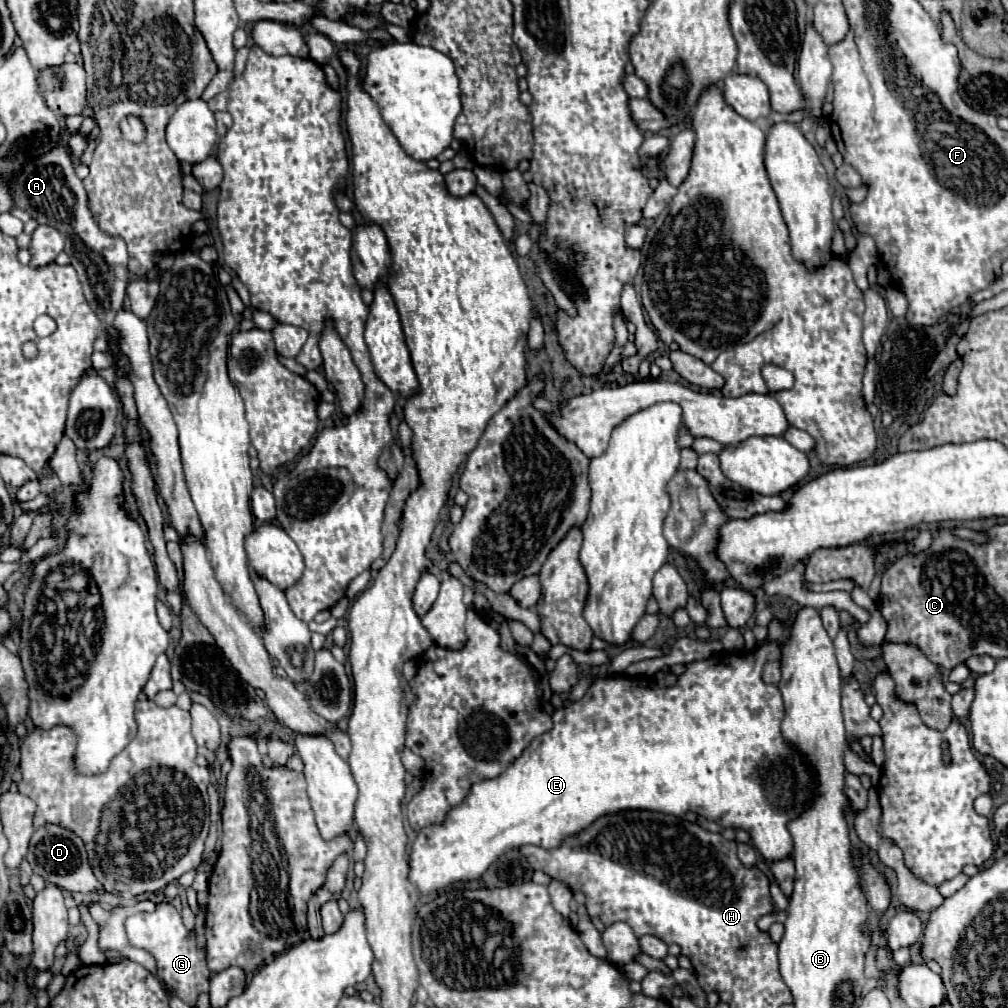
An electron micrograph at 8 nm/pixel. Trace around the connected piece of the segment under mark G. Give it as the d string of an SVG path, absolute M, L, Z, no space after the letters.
M161 903L155 911L135 913L125 921L125 931L133 947L149 951L157 961L157 977L163 979L185 1003L195 1005L197 995L209 989L211 971L205 965L205 955L197 949L195 939L187 935L181 913L171 903Z

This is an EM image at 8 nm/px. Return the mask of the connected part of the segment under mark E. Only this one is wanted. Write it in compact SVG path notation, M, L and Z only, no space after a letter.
M765 643L761 647L757 647L753 653L729 653L729 651L721 651L705 661L693 661L687 665L685 673L679 677L679 681L673 687L655 687L653 689L653 681L651 679L629 679L629 677L605 677L605 679L597 679L589 691L579 699L573 701L561 709L557 709L553 713L553 729L539 735L537 739L533 739L533 743L523 751L523 755L519 759L515 759L507 771L503 771L501 775L493 777L493 779L483 779L479 783L475 783L469 791L469 795L463 799L463 803L451 807L445 815L445 821L441 825L429 825L423 827L417 837L415 843L411 847L411 857L409 857L409 881L417 887L417 891L421 895L429 895L433 891L441 891L453 883L467 883L467 881L477 881L483 877L483 873L505 853L513 851L513 849L521 849L523 845L539 845L545 849L555 849L561 847L565 839L585 831L593 821L597 821L599 817L605 815L615 815L619 811L631 811L631 809L641 809L641 811L659 811L665 815L675 815L681 817L687 811L693 811L705 819L711 819L715 823L721 823L723 827L741 827L751 835L753 845L761 851L761 855L767 861L777 861L777 859L785 859L789 857L791 849L793 849L793 841L791 835L787 831L787 821L795 819L803 807L805 801L809 801L813 797L813 787L815 781L807 769L807 765L803 765L801 755L783 741L781 737L781 721L785 715L783 709L783 701L781 701L781 693L777 689L777 685L767 685L761 679L761 669L767 661L775 661L781 657L781 649L777 643Z

